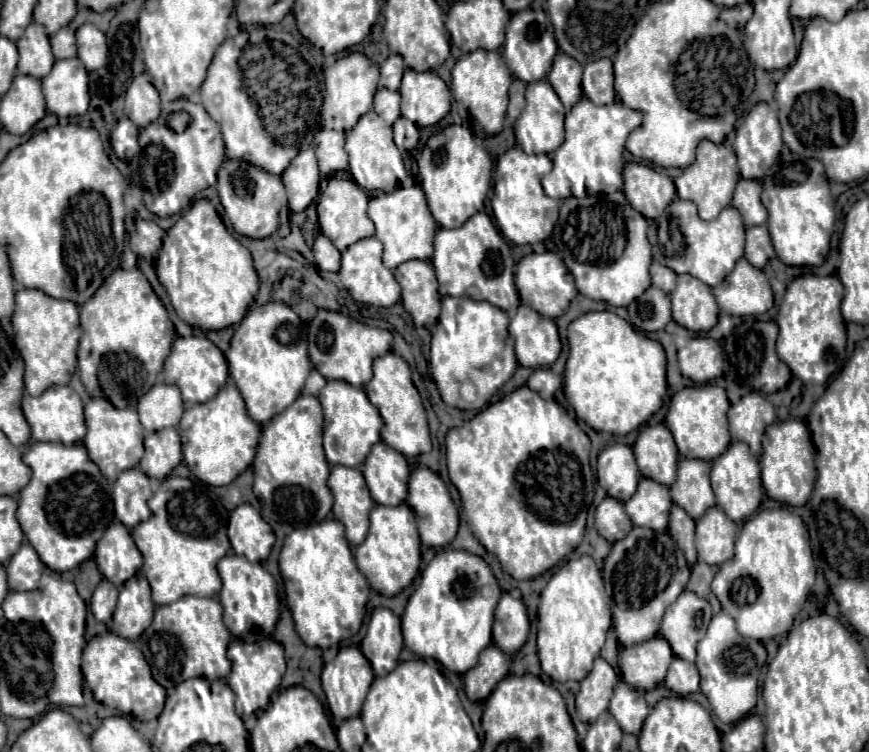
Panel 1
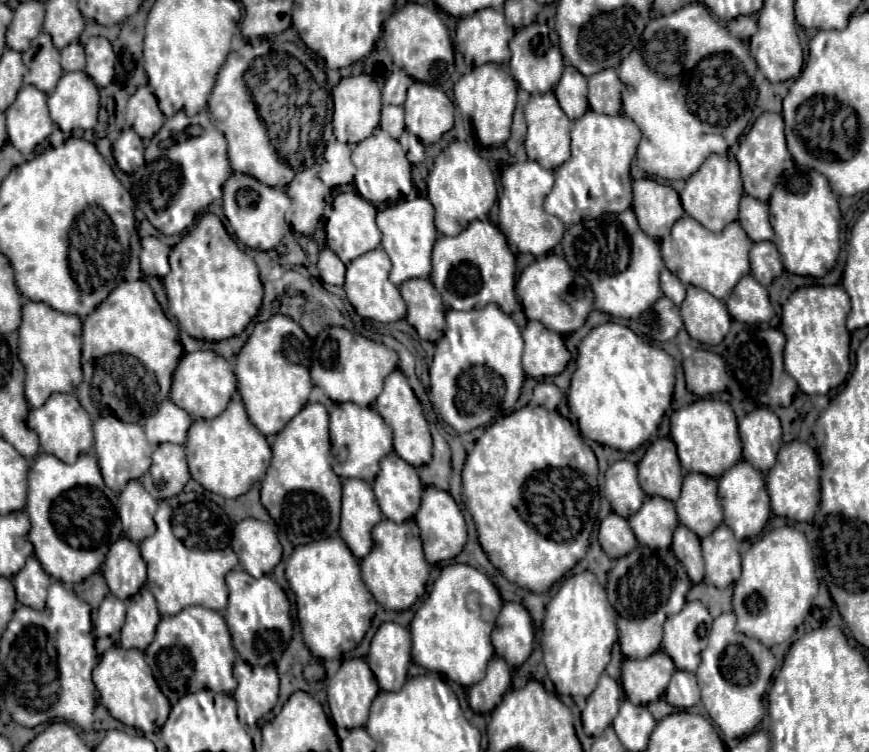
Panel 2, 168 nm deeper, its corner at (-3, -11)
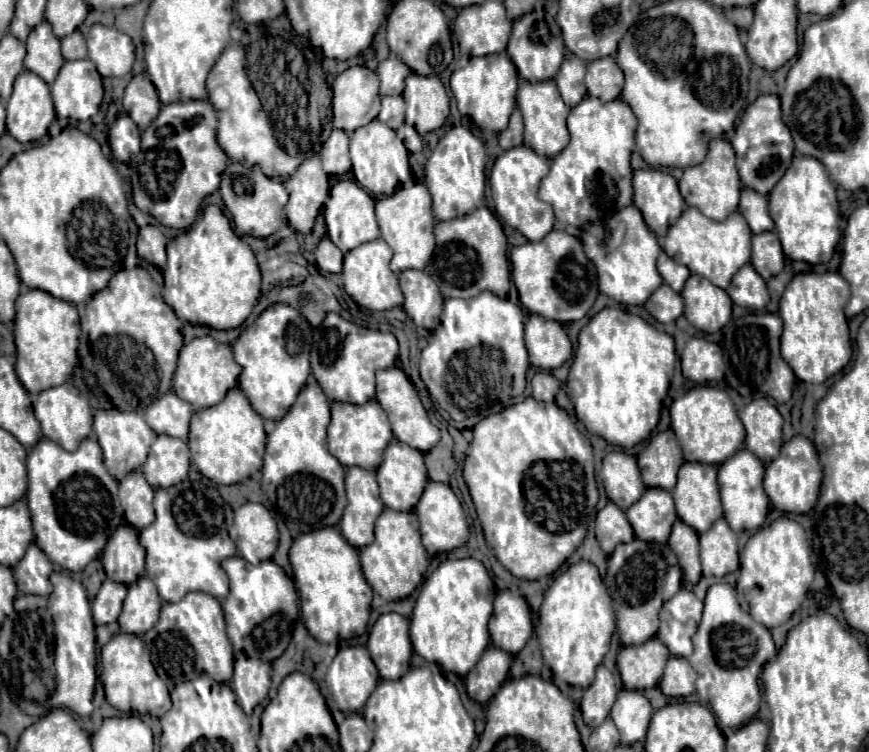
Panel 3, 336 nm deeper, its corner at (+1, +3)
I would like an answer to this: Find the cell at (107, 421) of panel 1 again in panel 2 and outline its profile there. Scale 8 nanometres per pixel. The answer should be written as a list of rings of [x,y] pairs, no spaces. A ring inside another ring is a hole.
[[[103,416],[93,422],[95,434],[95,456],[105,484],[113,492],[121,492],[129,480],[139,480],[151,466],[151,444],[145,438],[145,432],[139,424],[125,424],[115,416]]]

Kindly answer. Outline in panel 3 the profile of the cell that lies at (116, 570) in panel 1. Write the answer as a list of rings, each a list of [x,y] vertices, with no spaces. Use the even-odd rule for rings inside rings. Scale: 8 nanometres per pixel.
[[[119,526],[109,538],[101,562],[107,578],[121,584],[133,584],[139,576],[143,576],[145,550],[139,544],[137,530],[133,530],[133,526]]]

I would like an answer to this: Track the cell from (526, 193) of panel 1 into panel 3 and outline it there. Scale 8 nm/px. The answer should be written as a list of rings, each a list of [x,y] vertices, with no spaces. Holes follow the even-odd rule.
[[[517,146],[517,148],[503,152],[495,160],[491,176],[489,176],[495,215],[503,225],[515,228],[529,242],[539,242],[545,234],[549,234],[549,230],[553,230],[553,224],[555,224],[553,208],[537,198],[537,188],[539,188],[541,178],[547,172],[551,172],[551,160],[553,158],[549,159],[535,154],[527,146]]]

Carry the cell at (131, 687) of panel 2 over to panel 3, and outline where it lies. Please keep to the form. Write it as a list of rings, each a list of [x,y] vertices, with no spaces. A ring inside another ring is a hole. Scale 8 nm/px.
[[[117,634],[109,640],[109,644],[103,646],[101,650],[101,662],[103,662],[103,672],[101,672],[101,682],[105,688],[107,702],[121,710],[133,710],[137,714],[151,714],[151,716],[163,716],[171,708],[171,698],[165,682],[157,676],[153,670],[153,664],[149,660],[149,652],[145,650],[145,644],[139,636],[135,634]]]

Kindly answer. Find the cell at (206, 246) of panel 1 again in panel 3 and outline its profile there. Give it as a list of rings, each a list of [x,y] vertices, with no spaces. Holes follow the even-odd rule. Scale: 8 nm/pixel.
[[[207,206],[199,222],[167,244],[163,300],[189,324],[231,330],[241,326],[259,298],[261,272],[253,250],[231,228],[219,206]]]

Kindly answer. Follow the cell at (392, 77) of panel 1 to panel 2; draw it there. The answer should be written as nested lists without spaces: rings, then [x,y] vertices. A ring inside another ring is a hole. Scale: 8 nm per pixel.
[[[395,68],[383,86],[383,104],[403,104],[409,84],[413,84],[413,78]]]

